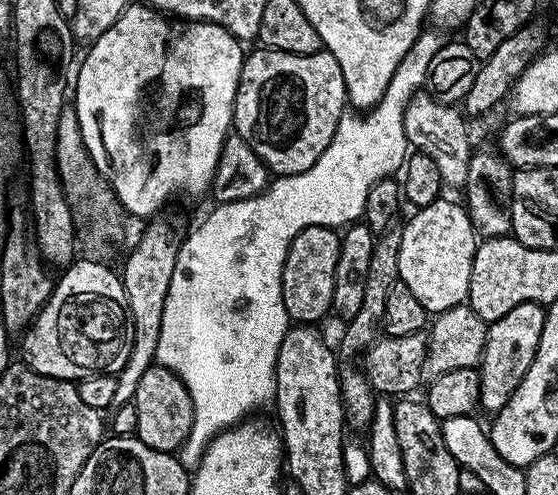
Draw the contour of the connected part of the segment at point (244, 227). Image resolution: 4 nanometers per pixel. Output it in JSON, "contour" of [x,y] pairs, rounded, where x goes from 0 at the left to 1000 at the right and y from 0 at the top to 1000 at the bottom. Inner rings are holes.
{"contour":[[[754,65],[753,75],[728,103],[720,127],[706,143],[688,198],[651,232],[618,226],[599,265],[599,281],[570,313],[563,337],[539,349],[511,349],[482,364],[480,380],[461,398],[394,414],[389,438],[380,438],[351,471],[351,489],[339,493],[326,527],[326,556],[305,564],[297,620],[290,628],[290,669],[283,677],[280,729],[296,737],[333,782],[344,808],[341,879],[319,909],[323,933],[349,943],[367,903],[392,875],[428,859],[446,840],[457,818],[489,808],[495,790],[495,727],[498,701],[520,663],[520,642],[505,604],[505,547],[527,475],[557,455],[622,459],[652,436],[656,394],[663,378],[686,358],[704,356],[722,335],[735,309],[724,271],[724,220],[747,184],[767,170],[771,127],[799,89],[794,65]]]}

